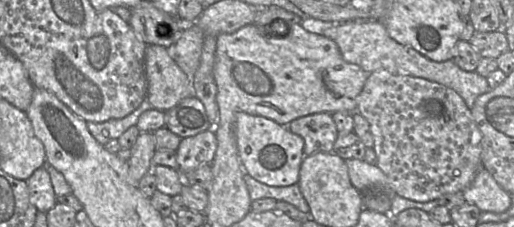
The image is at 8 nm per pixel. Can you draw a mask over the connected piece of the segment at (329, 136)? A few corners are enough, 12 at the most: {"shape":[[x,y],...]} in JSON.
{"shape":[[330,113],[282,126],[303,138],[304,156],[333,152],[338,130]]}

